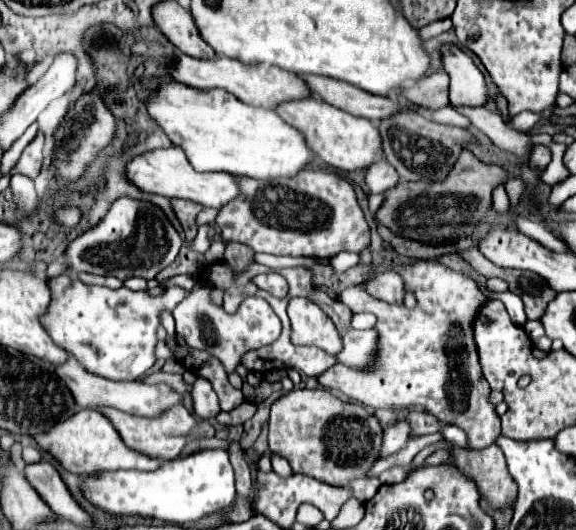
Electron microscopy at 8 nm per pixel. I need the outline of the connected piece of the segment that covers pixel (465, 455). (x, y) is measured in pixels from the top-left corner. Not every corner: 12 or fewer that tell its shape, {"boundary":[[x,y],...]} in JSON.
{"boundary":[[451,445],[449,465],[477,485],[493,509],[517,497],[497,445],[469,451]]}

